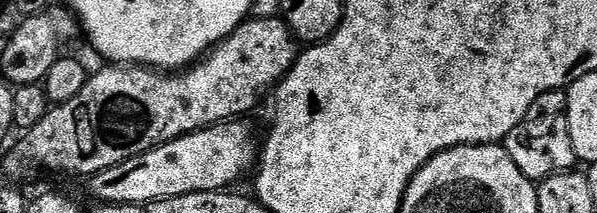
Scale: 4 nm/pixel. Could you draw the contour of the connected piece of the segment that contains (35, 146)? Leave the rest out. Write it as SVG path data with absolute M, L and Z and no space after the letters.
M264 16L262 18L248 18L244 20L235 31L230 32L221 43L216 44L210 52L206 53L202 62L196 62L183 71L175 70L170 74L164 74L162 71L150 66L103 66L107 68L101 69L96 76L95 73L88 75L85 86L81 86L81 94L77 94L77 98L69 98L69 102L54 105L51 111L45 114L45 118L41 118L41 122L37 122L37 126L29 129L26 135L24 135L27 137L19 144L20 150L23 151L19 156L19 160L27 168L48 168L51 172L72 172L75 176L94 178L98 172L104 172L106 168L112 168L129 158L145 154L157 146L167 144L170 140L176 140L178 136L186 136L189 132L198 132L201 128L210 128L211 125L220 122L246 117L246 112L253 111L258 106L259 99L267 91L268 95L278 85L279 81L290 72L292 66L295 65L296 59L297 41L287 21L274 16Z

